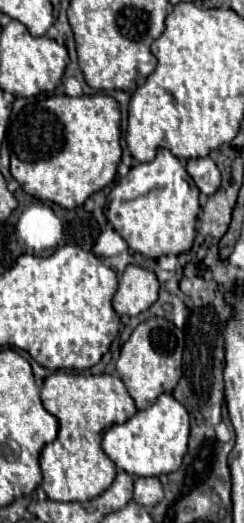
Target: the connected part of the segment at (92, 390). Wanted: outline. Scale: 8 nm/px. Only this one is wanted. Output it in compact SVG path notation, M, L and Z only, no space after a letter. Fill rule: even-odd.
M57 372L45 380L41 388L41 400L45 410L59 420L57 440L47 444L41 452L41 488L49 500L57 502L87 502L97 498L103 494L103 490L107 490L107 486L111 486L117 474L115 464L101 448L103 432L113 424L123 424L137 412L125 384L121 378L111 374L83 376ZM79 424L85 424L85 432Z

